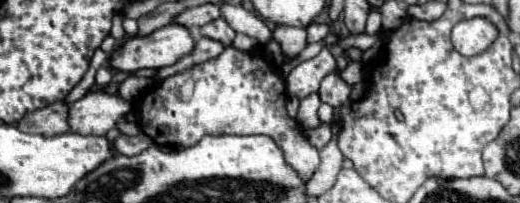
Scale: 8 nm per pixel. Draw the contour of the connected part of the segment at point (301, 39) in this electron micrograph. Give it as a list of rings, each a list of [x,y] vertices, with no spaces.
[[[276,25],[272,31],[274,39],[280,43],[282,51],[288,57],[296,57],[306,45],[306,29],[298,29],[298,27],[288,27],[288,25]]]

